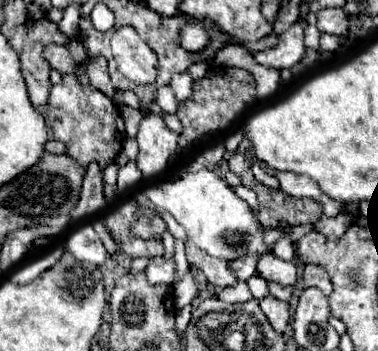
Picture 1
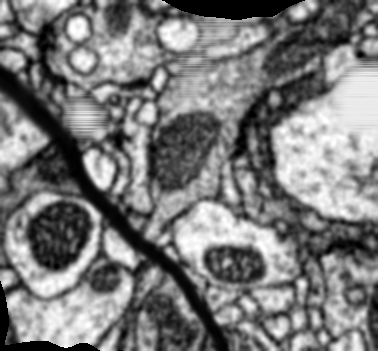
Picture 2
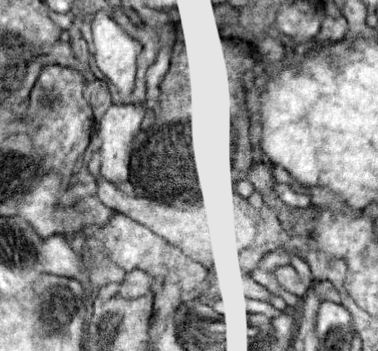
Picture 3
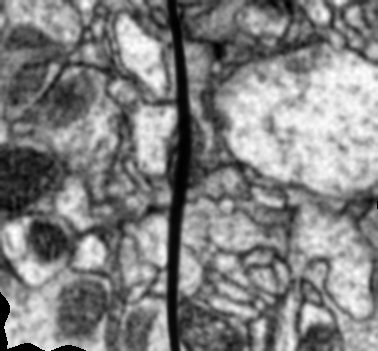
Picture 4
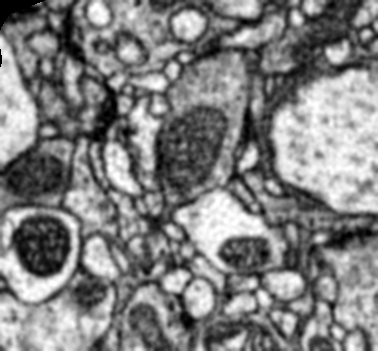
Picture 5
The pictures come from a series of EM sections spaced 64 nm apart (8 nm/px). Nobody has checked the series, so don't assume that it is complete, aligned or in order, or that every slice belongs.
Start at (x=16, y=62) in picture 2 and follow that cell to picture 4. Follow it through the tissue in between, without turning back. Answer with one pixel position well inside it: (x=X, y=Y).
(x=94, y=53)

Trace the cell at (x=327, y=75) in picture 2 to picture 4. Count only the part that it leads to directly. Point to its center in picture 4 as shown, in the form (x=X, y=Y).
(x=318, y=11)

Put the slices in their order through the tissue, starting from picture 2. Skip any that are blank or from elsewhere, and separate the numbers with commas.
2, 5, 1, 3, 4

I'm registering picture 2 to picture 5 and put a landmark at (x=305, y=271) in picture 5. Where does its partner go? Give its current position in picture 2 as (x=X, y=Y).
(x=295, y=279)

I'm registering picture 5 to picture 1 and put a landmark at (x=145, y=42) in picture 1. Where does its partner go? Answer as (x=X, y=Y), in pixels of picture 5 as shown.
(x=141, y=35)

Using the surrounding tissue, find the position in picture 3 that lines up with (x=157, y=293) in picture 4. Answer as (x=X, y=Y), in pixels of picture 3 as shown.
(x=123, y=296)

